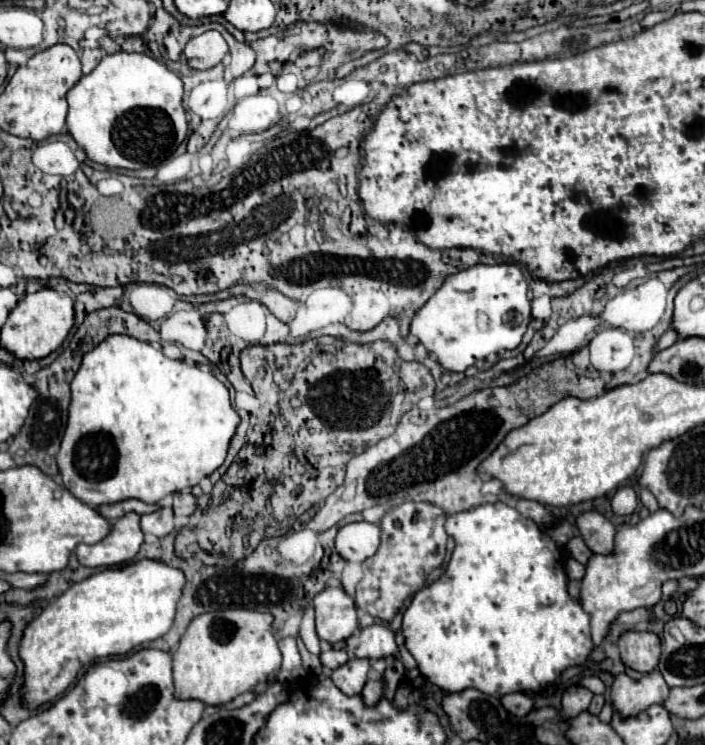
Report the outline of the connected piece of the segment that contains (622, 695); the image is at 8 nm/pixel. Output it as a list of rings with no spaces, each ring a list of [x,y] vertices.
[[[652,671],[642,675],[640,679],[632,679],[626,673],[620,673],[612,683],[612,703],[614,709],[628,717],[638,715],[644,707],[654,703],[664,703],[668,699],[670,687],[664,683],[660,671]]]

